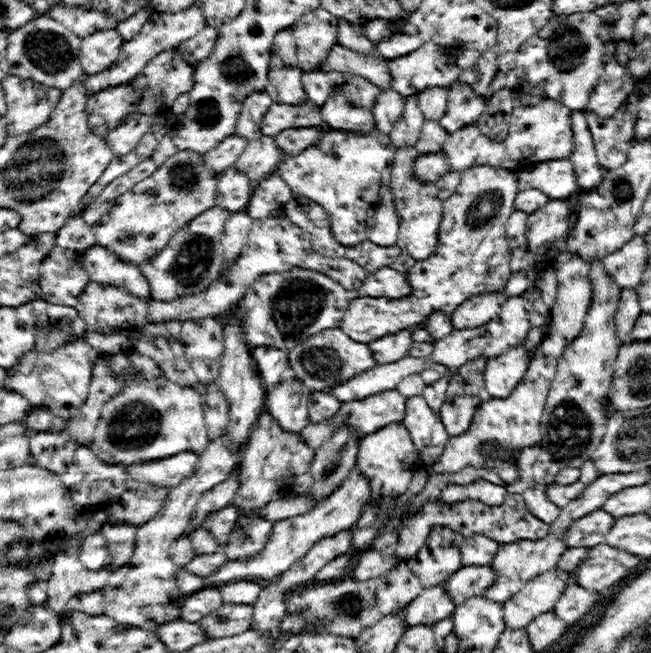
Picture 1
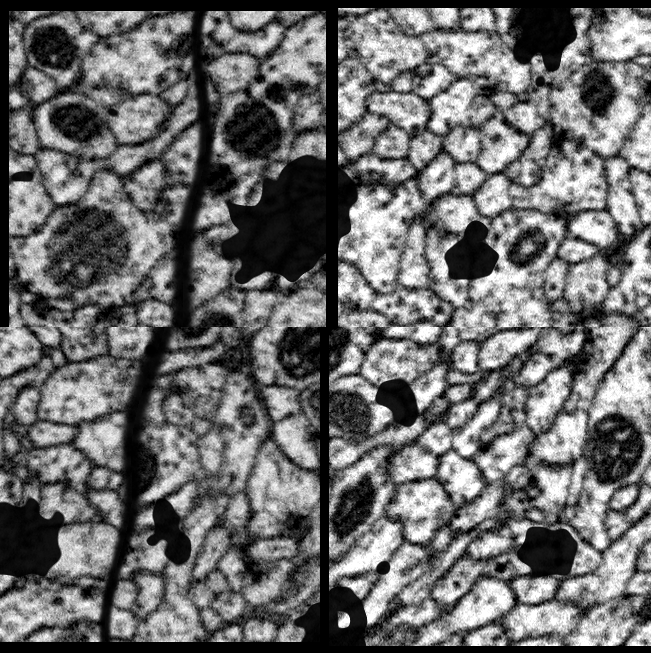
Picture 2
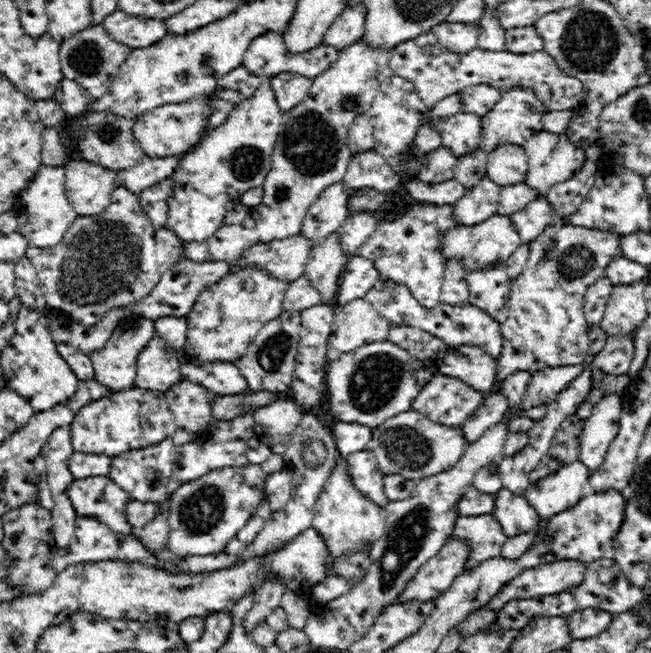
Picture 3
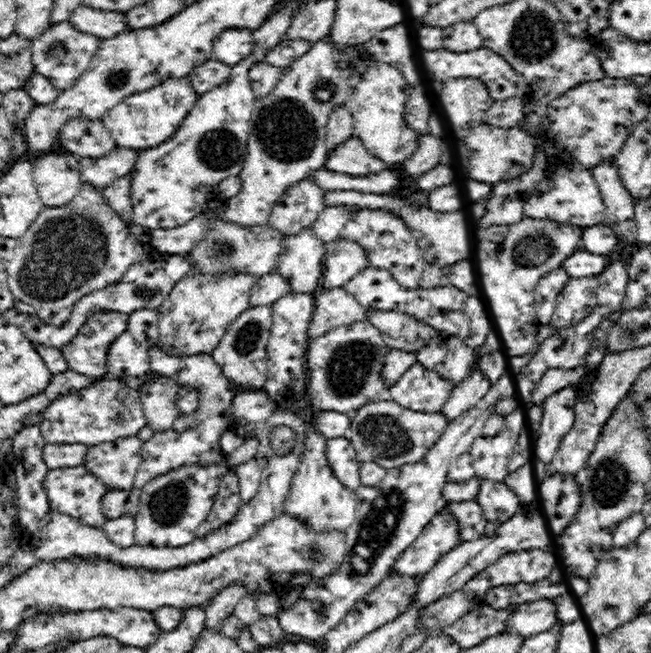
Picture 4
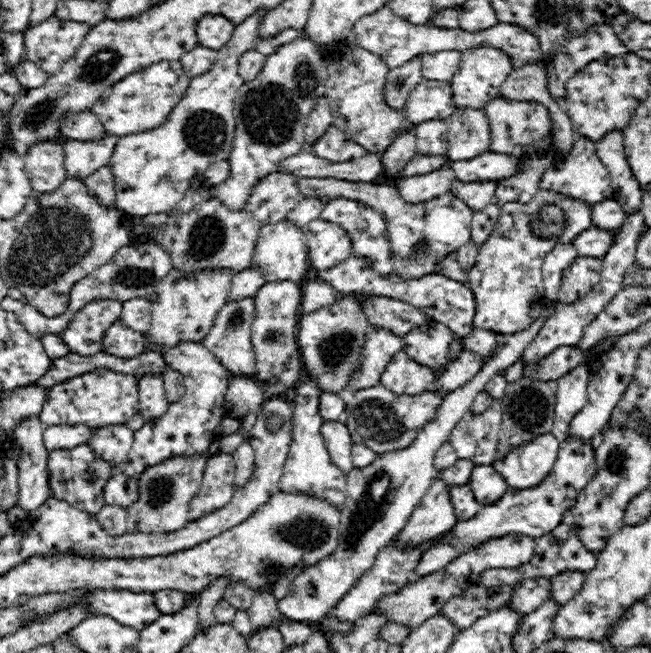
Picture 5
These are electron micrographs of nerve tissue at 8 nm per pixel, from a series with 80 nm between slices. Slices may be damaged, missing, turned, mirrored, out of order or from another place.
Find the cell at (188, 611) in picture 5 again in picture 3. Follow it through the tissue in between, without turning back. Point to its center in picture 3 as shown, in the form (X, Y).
(217, 627)

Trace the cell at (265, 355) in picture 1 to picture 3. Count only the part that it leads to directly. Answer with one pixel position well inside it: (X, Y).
(349, 438)

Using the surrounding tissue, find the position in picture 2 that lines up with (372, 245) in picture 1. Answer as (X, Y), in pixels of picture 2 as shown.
(403, 296)

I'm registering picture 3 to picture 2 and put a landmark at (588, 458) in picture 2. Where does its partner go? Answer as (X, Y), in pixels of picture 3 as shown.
(631, 496)

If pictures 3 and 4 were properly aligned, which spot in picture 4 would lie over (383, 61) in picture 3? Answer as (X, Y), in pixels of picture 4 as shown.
(358, 48)

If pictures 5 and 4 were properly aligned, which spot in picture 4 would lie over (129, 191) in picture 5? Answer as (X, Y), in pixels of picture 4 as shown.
(143, 206)

